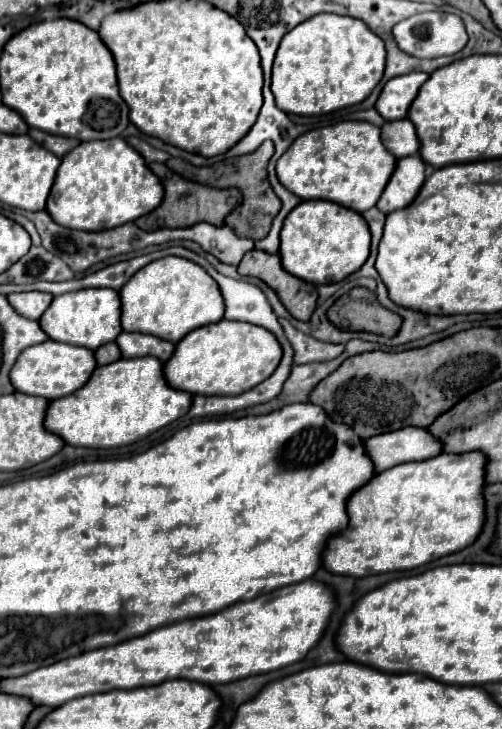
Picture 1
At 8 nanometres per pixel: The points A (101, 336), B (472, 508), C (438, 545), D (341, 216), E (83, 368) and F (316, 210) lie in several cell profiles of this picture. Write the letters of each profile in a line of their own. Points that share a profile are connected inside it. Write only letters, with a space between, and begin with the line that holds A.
A
B C
D F
E

